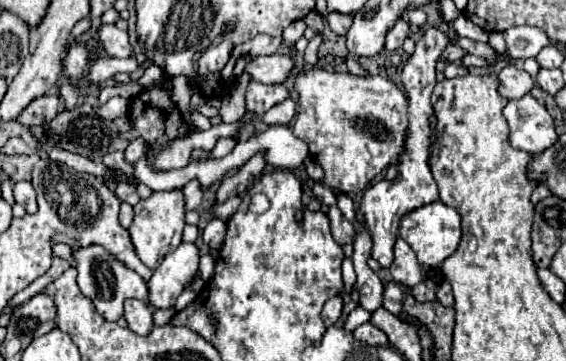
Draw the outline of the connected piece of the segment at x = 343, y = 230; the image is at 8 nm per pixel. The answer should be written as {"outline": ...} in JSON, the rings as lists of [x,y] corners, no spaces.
{"outline":[[[330,207],[328,211],[328,219],[330,219],[330,229],[332,229],[332,235],[334,239],[340,243],[340,245],[346,245],[346,243],[352,243],[356,239],[356,227],[342,215],[342,211],[338,211],[338,207]]]}

